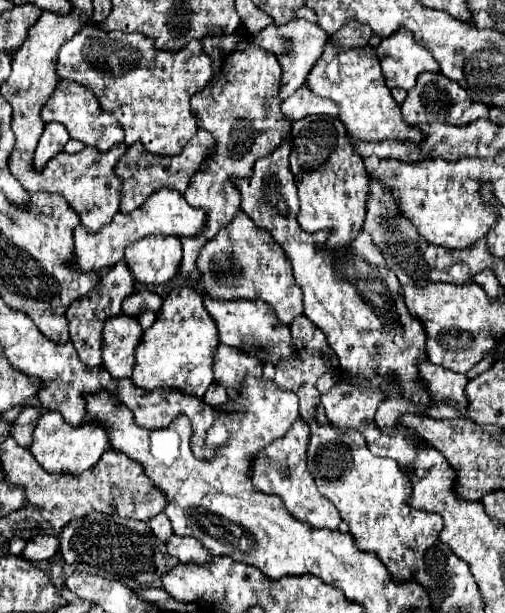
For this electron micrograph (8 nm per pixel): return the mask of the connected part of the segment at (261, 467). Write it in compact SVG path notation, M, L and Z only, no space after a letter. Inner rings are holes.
M297 420L291 430L281 438L263 448L251 460L251 482L263 494L275 494L283 500L289 514L313 528L337 530L341 516L335 512L333 504L319 494L311 472L307 470L307 444L311 440L311 430L303 420Z

